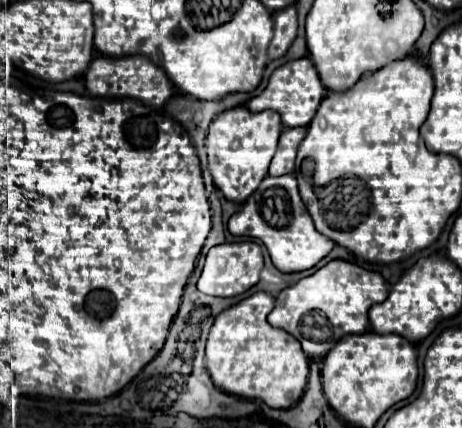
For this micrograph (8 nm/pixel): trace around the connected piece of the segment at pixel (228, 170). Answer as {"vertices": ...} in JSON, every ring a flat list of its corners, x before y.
{"vertices":[[245,106,225,110,210,123,204,140,208,169,215,187,223,192,227,200,245,202,245,198,257,190,261,180,267,176,281,128,283,126,277,112,263,110,253,114]]}

